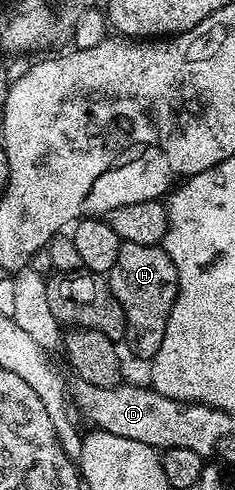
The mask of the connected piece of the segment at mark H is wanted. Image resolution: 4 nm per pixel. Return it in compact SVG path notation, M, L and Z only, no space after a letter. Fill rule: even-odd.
M122 243L115 266L107 273L107 283L113 297L125 311L124 343L137 356L151 358L163 342L167 318L177 301L177 271L175 262L165 253L164 247Z

